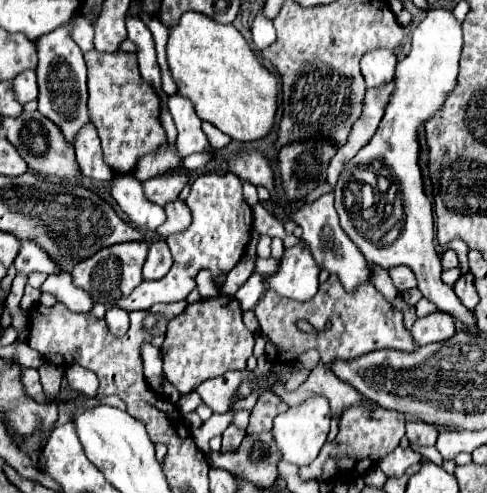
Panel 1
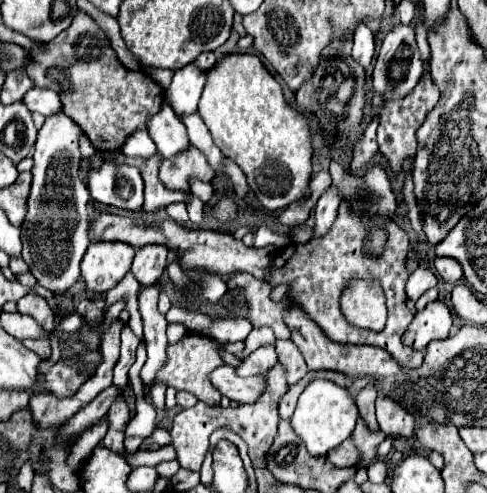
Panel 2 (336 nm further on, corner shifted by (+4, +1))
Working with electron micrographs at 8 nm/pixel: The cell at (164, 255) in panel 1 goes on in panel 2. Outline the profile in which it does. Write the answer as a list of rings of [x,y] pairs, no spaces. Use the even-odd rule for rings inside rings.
[[[145,245],[139,247],[133,259],[131,273],[145,287],[159,281],[167,267],[167,247],[163,245]]]

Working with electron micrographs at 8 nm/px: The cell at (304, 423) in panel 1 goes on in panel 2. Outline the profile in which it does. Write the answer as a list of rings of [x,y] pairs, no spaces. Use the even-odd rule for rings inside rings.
[[[315,379],[299,395],[297,409],[291,417],[291,427],[307,445],[307,451],[311,455],[327,455],[333,447],[343,443],[353,433],[355,421],[357,421],[357,407],[355,401],[349,397],[347,389],[341,389],[339,385],[327,379]]]

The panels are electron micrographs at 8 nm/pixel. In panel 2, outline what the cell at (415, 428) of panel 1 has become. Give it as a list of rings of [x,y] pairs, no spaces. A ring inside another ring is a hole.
[[[379,393],[377,397],[377,421],[381,431],[387,435],[411,437],[415,433],[415,421],[409,411],[405,411],[399,403]]]

